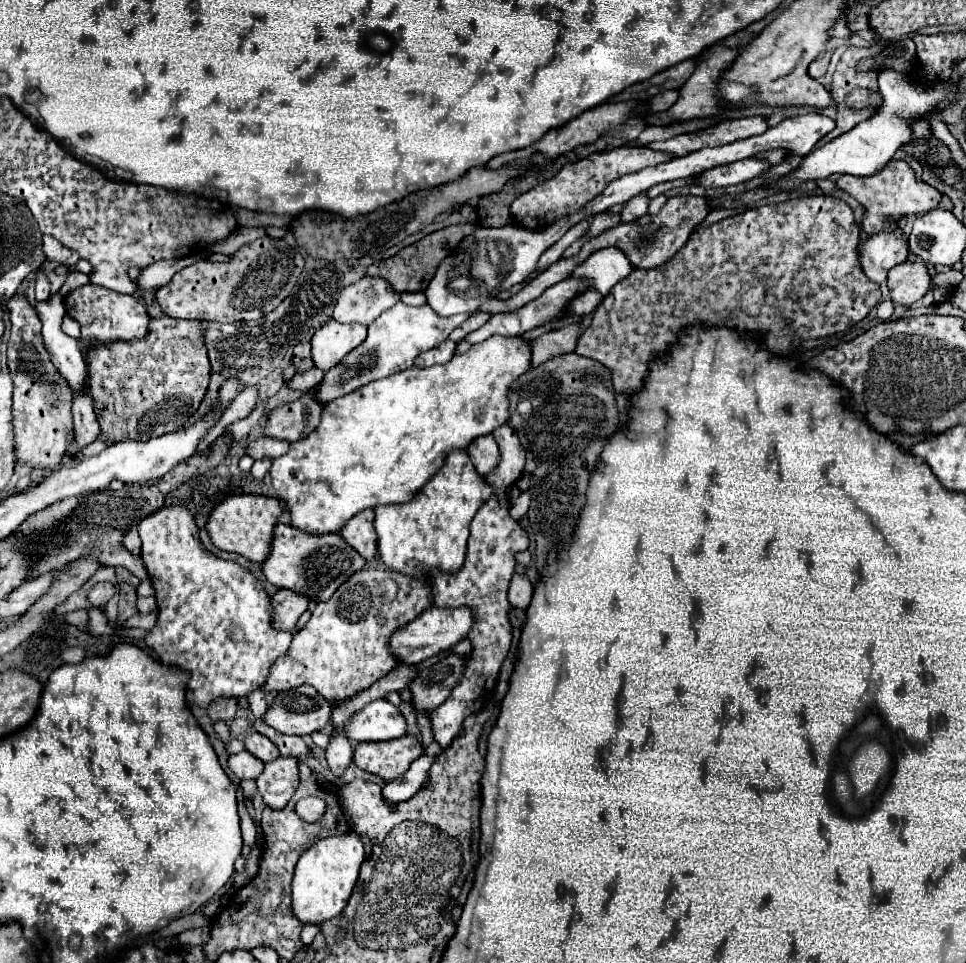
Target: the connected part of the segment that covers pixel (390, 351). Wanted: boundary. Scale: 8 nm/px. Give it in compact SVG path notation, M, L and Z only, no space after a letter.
M398 301L394 307L386 309L374 321L374 325L368 327L368 337L360 347L356 347L352 353L348 353L336 367L326 371L316 399L322 401L322 403L328 403L328 401L332 401L340 395L356 391L358 387L362 387L370 381L384 379L388 375L394 375L398 371L412 367L414 359L420 353L438 347L468 317L470 317L468 313L452 315L452 317L440 317L430 309L430 305L410 307L410 305L404 305L404 303Z

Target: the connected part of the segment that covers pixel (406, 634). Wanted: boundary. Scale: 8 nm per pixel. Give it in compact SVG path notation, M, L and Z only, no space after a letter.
M430 607L426 609L418 619L408 623L406 627L398 629L394 637L390 639L390 651L402 661L402 663L422 663L442 651L452 649L456 643L468 637L470 629L474 627L474 613L472 609L458 607L458 609L440 609L440 607Z

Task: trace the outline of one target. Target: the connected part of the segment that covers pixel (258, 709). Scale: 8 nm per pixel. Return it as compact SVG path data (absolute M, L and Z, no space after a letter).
M254 693L252 697L248 695L248 703L250 703L250 709L252 709L254 717L256 719L262 719L262 713L266 713L266 709L268 709L264 695L262 693Z

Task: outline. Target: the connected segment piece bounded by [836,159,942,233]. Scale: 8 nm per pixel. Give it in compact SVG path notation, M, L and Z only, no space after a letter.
M892 159L882 171L878 171L876 175L868 175L868 177L856 177L856 175L840 175L836 185L850 193L856 201L860 201L866 207L866 219L862 223L862 229L866 233L880 233L888 221L898 223L904 215L922 215L922 213L930 213L932 209L938 207L942 193L938 189L934 189L932 185L924 183L922 179L914 177L912 167L904 161L904 159Z

